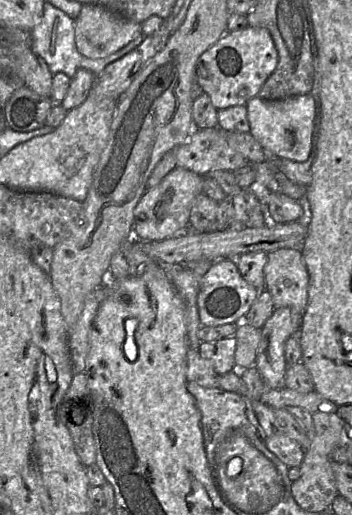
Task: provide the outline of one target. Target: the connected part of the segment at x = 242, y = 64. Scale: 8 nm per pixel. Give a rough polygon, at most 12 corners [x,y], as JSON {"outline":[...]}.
{"outline":[[266,28],[226,32],[196,83],[217,110],[246,105],[275,71]]}

